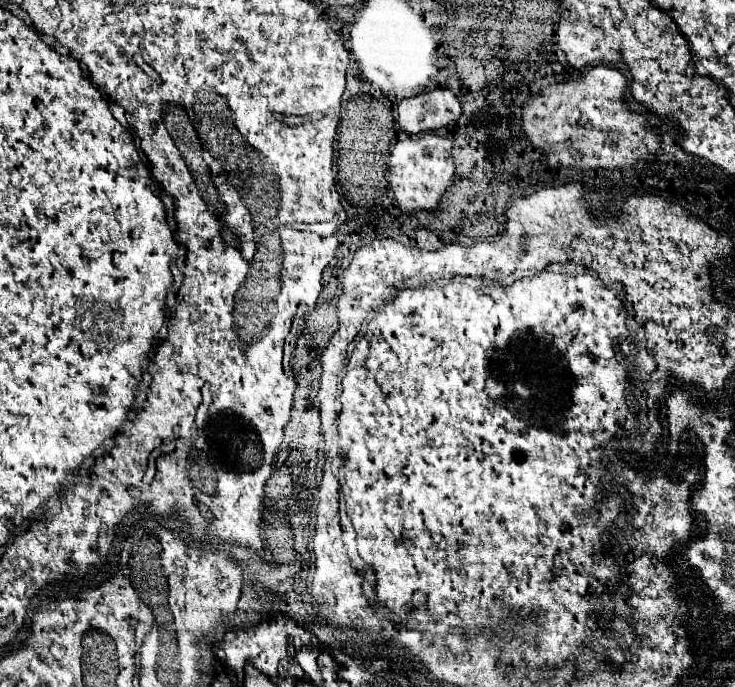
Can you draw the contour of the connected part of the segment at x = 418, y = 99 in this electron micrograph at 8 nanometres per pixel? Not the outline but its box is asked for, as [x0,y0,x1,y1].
[397,89,461,133]

